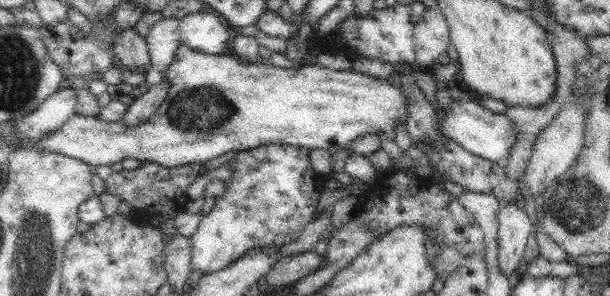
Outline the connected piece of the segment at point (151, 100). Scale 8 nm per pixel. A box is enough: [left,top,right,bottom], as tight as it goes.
[120,79,168,127]

